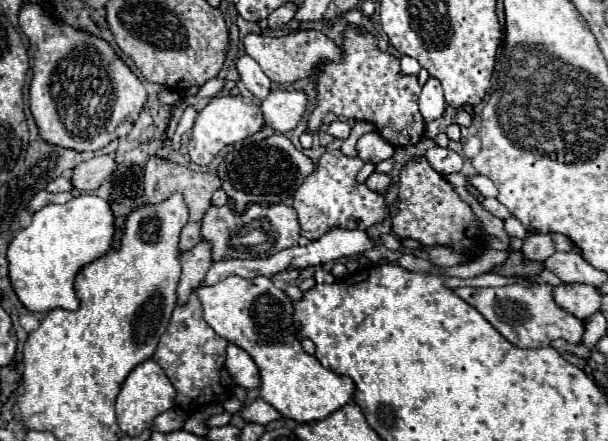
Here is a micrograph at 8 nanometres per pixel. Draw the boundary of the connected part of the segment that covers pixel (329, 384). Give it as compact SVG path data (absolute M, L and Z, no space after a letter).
M229 276L213 286L199 288L197 296L203 306L205 322L219 336L237 344L255 360L261 372L261 398L285 418L295 420L297 424L317 422L353 400L355 382L351 382L351 378L323 368L315 356L303 352L291 320L291 300L283 290L275 288L271 278L257 276L249 280Z

